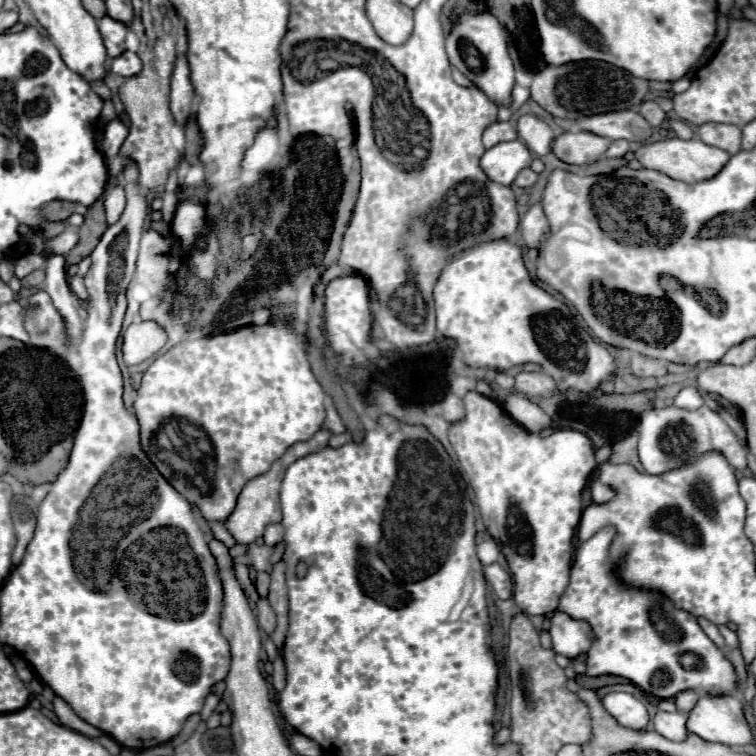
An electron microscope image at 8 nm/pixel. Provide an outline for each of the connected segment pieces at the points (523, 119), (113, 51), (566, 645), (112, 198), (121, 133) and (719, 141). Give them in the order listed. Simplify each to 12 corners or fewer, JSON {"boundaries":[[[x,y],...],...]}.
{"boundaries":[[[534,114],[520,116],[518,136],[538,156],[548,154],[552,128]],[[110,16],[98,20],[108,58],[126,50],[128,28]],[[560,610],[550,620],[556,654],[588,652],[590,626]],[[122,186],[106,192],[106,222],[114,224],[124,212],[126,198]],[[118,118],[106,124],[102,152],[112,158],[120,152],[128,128]],[[732,124],[698,126],[696,136],[704,144],[728,154],[740,150],[740,132]]]}

